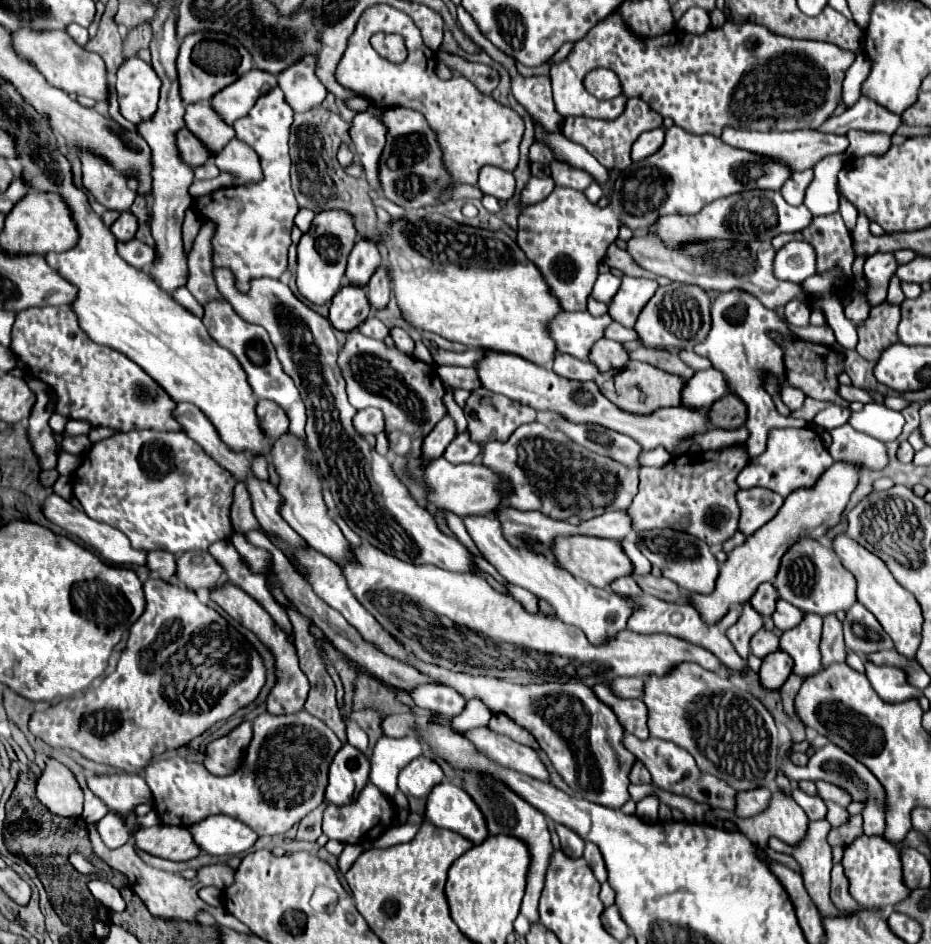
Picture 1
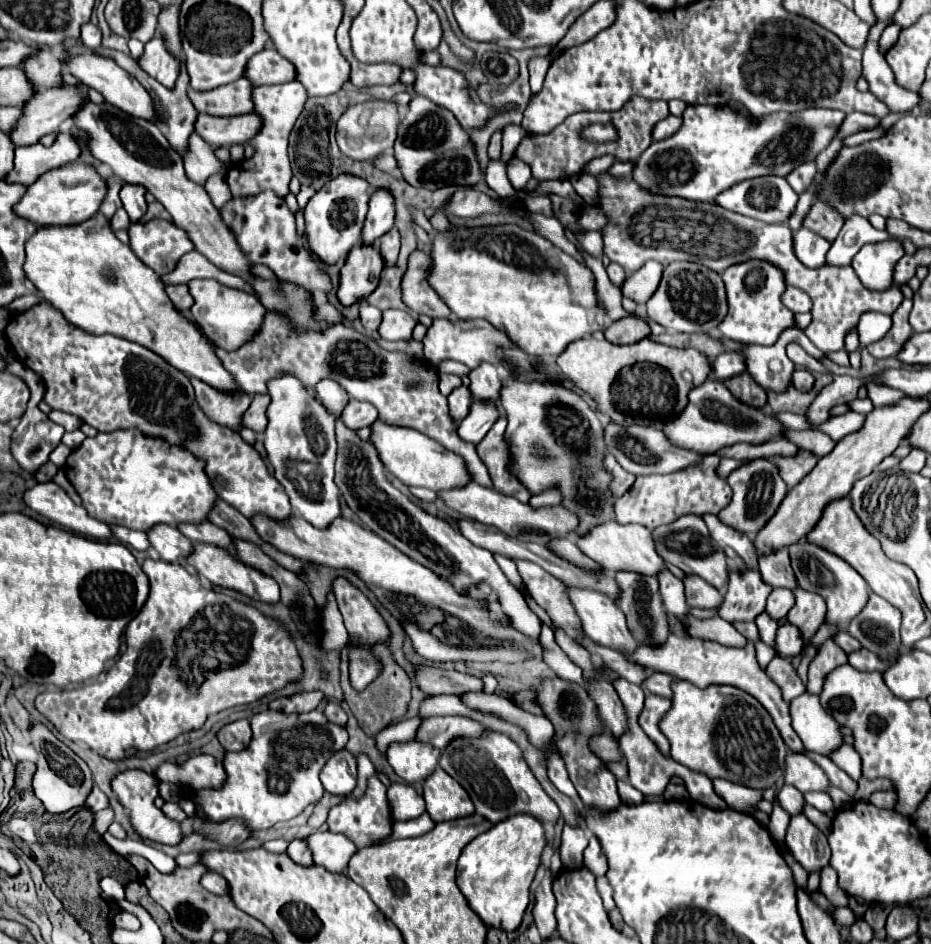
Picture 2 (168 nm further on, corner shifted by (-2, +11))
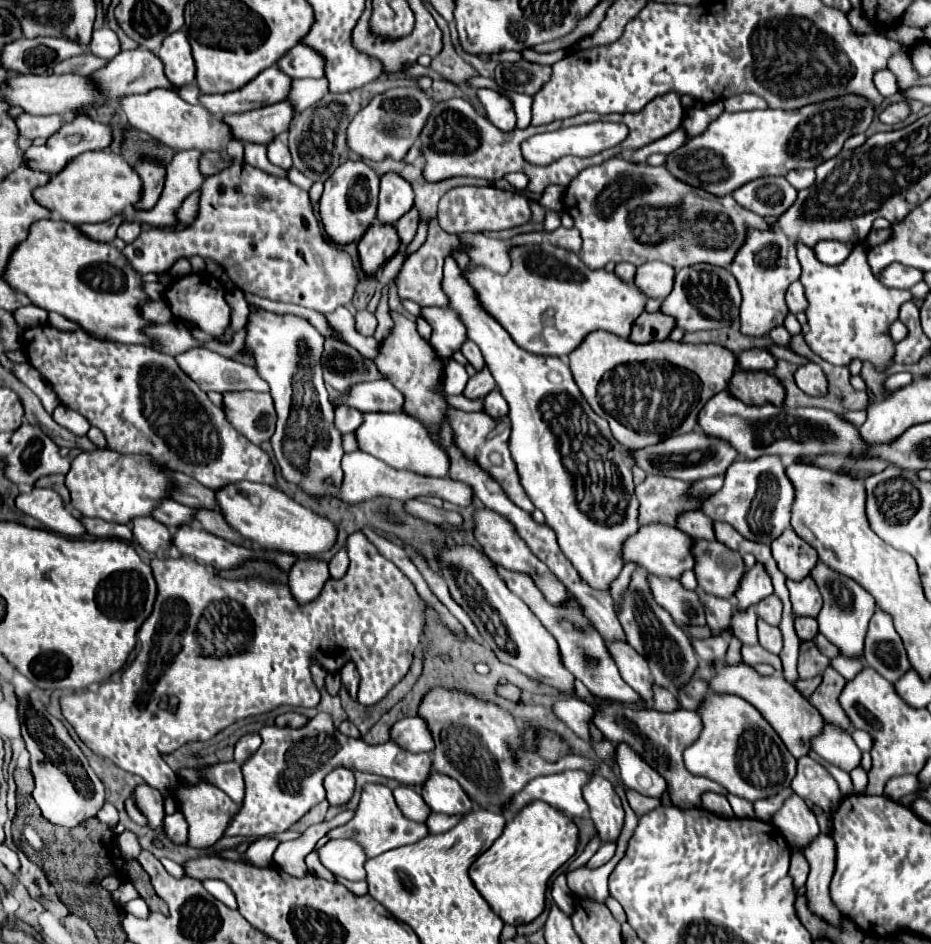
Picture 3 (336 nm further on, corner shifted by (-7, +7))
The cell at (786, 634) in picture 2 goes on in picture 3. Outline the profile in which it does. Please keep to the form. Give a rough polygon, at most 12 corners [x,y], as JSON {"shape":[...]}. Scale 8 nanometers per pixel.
{"shape":[[796,617],[794,629],[800,641],[818,635],[812,617]]}

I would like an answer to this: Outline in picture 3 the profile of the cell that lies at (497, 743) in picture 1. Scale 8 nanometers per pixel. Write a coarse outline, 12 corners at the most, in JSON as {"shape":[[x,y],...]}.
{"shape":[[406,717],[392,727],[392,739],[408,751],[434,749],[422,717]]}

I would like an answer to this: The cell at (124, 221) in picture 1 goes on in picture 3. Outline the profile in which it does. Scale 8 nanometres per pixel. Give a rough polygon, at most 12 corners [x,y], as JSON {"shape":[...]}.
{"shape":[[138,161],[142,195],[134,209],[148,211],[162,195],[166,169]]}

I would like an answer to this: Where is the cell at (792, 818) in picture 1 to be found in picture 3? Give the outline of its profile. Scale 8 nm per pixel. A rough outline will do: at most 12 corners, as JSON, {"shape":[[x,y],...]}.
{"shape":[[820,833],[802,849],[810,909],[840,923],[830,897],[836,847]]}

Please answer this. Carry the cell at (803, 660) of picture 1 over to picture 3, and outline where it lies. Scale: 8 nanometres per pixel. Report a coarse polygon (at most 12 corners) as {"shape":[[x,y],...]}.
{"shape":[[810,577],[786,581],[796,617],[818,617],[822,595]]}

